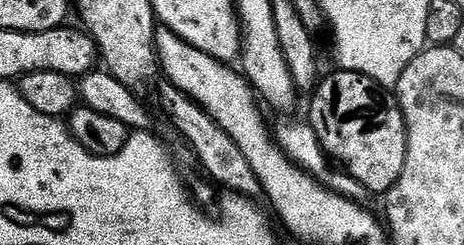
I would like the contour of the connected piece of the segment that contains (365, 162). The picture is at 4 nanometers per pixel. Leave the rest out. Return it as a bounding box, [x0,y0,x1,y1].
[307,70,407,193]

